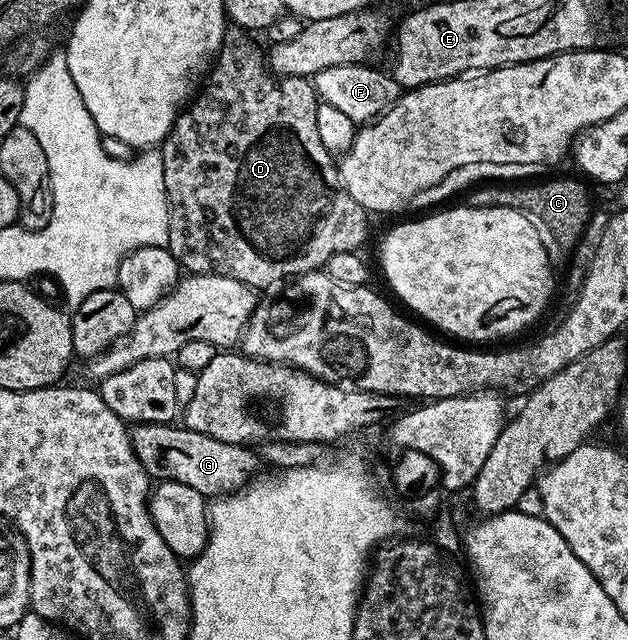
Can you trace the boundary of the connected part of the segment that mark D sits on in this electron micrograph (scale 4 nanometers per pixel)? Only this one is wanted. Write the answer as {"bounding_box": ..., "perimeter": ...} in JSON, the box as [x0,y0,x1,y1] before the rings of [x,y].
{"bounding_box":[160,25,369,289],"perimeter":[[[232,25],[225,30],[224,43],[220,46],[220,51],[216,54],[216,61],[212,64],[207,76],[206,82],[203,84],[202,90],[181,110],[176,116],[174,125],[170,129],[170,133],[164,138],[160,156],[164,162],[164,188],[168,194],[168,245],[167,248],[172,252],[172,256],[179,261],[181,268],[185,272],[195,273],[197,275],[225,275],[226,277],[234,277],[234,281],[242,281],[246,285],[250,285],[254,289],[267,289],[275,284],[283,283],[289,277],[297,275],[305,275],[307,271],[319,271],[327,264],[331,255],[336,255],[340,251],[361,250],[360,246],[368,239],[368,219],[369,212],[365,211],[362,205],[358,205],[358,201],[354,201],[354,197],[350,197],[350,193],[344,187],[344,182],[340,179],[340,169],[337,160],[334,158],[333,152],[326,149],[326,145],[322,145],[322,137],[318,137],[318,121],[316,120],[316,104],[318,96],[311,78],[303,79],[302,77],[290,77],[289,75],[274,75],[268,70],[265,52],[260,51],[260,47],[255,43],[253,36],[249,32],[241,30],[239,27]]]}

